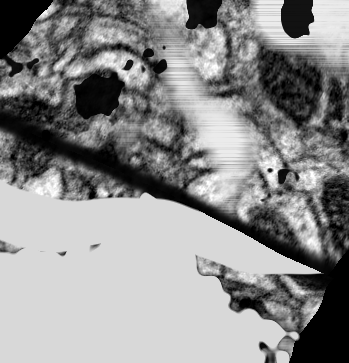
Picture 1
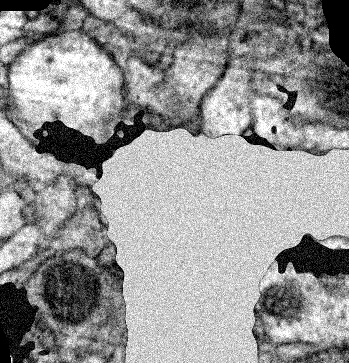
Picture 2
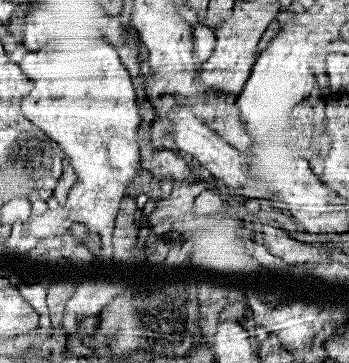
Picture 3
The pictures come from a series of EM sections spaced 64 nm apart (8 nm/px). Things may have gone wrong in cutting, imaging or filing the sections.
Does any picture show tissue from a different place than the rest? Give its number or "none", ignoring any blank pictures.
none

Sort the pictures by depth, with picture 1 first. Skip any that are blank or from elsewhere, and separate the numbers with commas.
1, 2, 3

